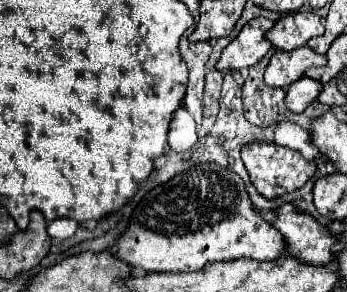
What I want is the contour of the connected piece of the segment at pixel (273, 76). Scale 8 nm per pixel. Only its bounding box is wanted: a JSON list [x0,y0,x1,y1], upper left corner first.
[265,46,327,88]

